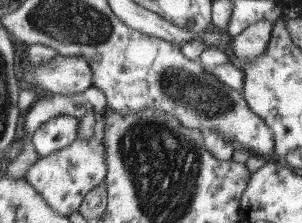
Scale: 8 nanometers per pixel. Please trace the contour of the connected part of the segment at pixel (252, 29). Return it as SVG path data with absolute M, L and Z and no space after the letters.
M258 21L245 28L240 34L233 36L233 49L231 52L239 60L257 60L265 54L268 46L273 23Z

